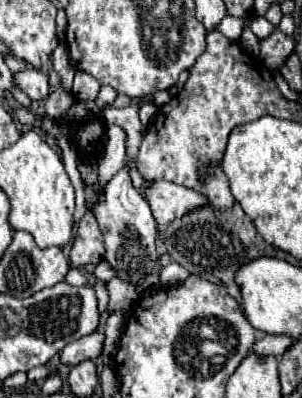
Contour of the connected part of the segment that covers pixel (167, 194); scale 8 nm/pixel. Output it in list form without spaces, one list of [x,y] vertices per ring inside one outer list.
[[[166,180],[160,182],[144,182],[144,192],[148,196],[150,210],[158,222],[160,240],[168,224],[172,224],[174,218],[186,216],[188,212],[194,212],[196,208],[208,206],[208,198],[202,192],[196,192],[192,188],[184,188],[180,184],[172,184]]]

